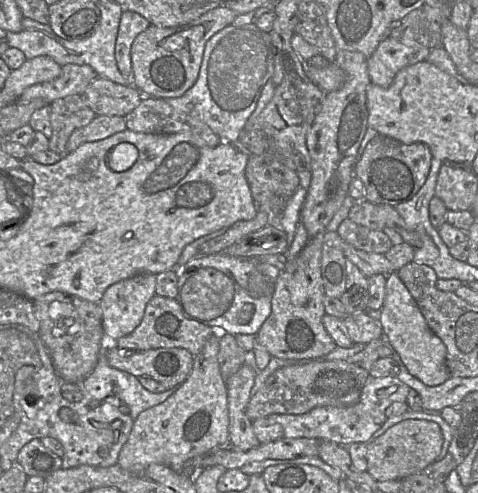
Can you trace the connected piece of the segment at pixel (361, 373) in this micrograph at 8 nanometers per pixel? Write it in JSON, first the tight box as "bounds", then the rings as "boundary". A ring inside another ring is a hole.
{"bounds":[246,338,385,421],"boundary":[[[385,338],[374,339],[359,353],[342,360],[313,361],[303,366],[285,366],[275,370],[262,387],[251,396],[246,415],[251,421],[265,418],[270,414],[299,415],[316,407],[355,405],[370,376],[373,364],[379,359],[378,349]]]}

